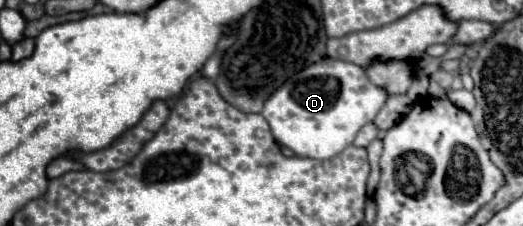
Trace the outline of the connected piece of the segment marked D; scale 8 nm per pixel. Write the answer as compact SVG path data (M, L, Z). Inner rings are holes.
M325 57L291 75L273 91L265 101L261 115L267 119L273 137L295 155L331 159L353 143L357 131L377 117L385 101L387 93L381 87L375 87L359 65Z

